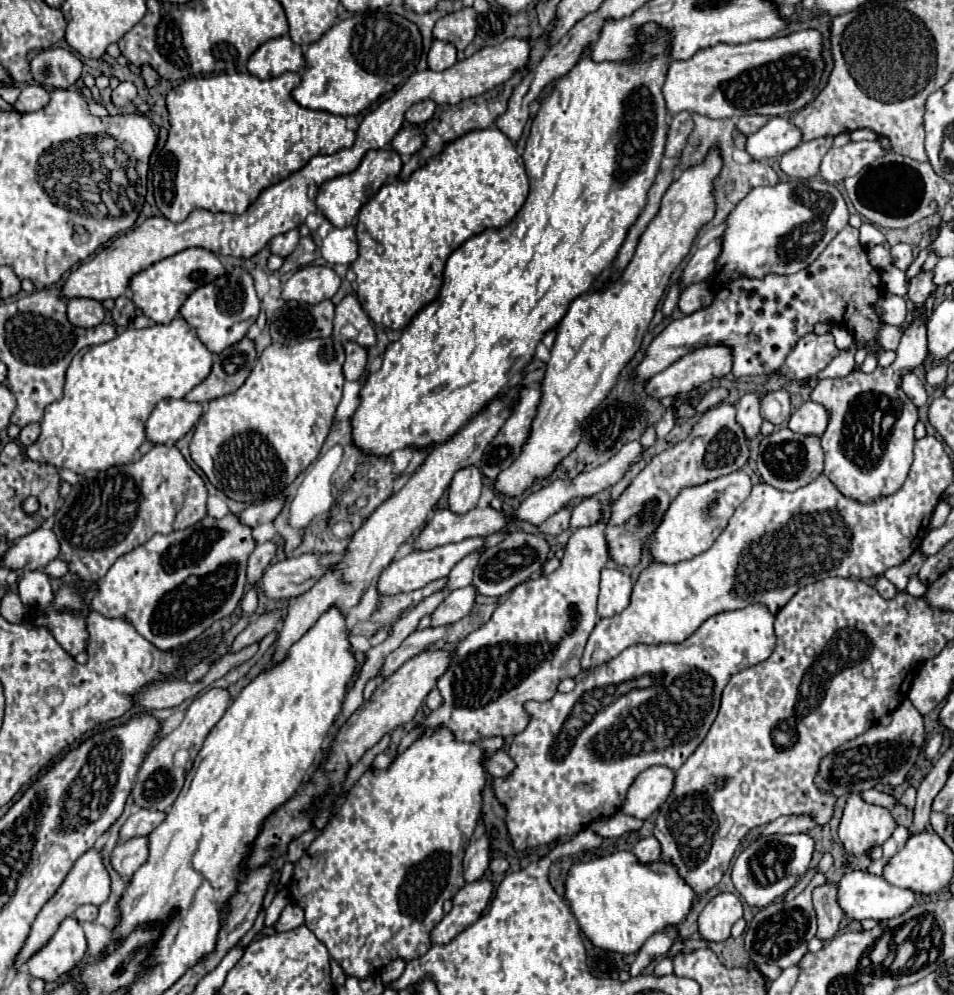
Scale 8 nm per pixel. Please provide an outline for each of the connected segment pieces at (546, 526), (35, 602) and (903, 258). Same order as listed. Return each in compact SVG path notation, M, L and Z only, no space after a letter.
M572 506L560 508L560 510L558 510L556 514L552 514L542 526L538 526L540 532L544 532L544 534L548 534L548 536L558 536L558 534L562 534L564 530L570 528L570 522L568 522L570 514L572 514Z
M42 570L24 572L18 582L18 595L27 610L48 606L54 598L48 574L44 574Z
M896 244L890 248L892 264L900 270L906 270L912 264L912 248L908 244Z

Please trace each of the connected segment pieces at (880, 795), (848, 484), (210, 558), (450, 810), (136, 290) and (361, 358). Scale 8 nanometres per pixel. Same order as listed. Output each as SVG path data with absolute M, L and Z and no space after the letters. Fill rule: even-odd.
M864 790L864 792L862 792L862 798L864 798L868 804L878 804L878 806L884 806L884 808L888 808L888 810L892 810L894 806L900 804L892 794L886 794L886 792L880 792L880 790Z
M920 272L910 280L908 298L914 302L914 320L904 330L896 360L888 368L876 368L870 374L852 370L838 380L820 380L810 394L810 400L820 402L828 410L828 428L822 436L824 476L844 494L862 504L872 504L884 496L892 496L904 484L912 466L914 426L918 422L918 408L908 400L900 388L904 372L922 364L928 356L926 348L926 300L936 292L934 272ZM868 436L872 444L868 450Z
M228 514L222 520L206 516L186 530L178 530L168 536L154 534L136 550L120 556L108 574L98 580L98 594L90 606L108 618L128 620L140 636L160 650L176 648L198 638L214 622L230 616L236 610L244 594L246 560L252 550L254 540L250 536L250 528L242 526L234 514Z
M440 728L436 730L432 736L422 736L418 738L410 748L406 748L390 766L390 770L376 770L370 768L364 772L364 776L354 784L354 788L348 792L346 802L340 806L340 810L332 816L332 820L328 822L328 826L320 832L320 836L316 836L316 840L306 848L304 856L294 864L294 874L292 874L292 882L290 882L290 894L292 898L296 898L296 904L306 912L306 926L316 934L316 938L328 948L330 956L334 960L340 962L340 966L344 968L346 976L358 976L358 978L366 978L370 974L378 974L378 970L382 970L390 960L396 958L404 958L404 960L414 960L424 956L432 942L430 942L430 930L434 928L434 924L438 924L442 920L442 904L446 900L452 900L456 896L456 892L464 886L464 878L462 878L462 858L464 852L468 848L468 840L474 834L474 828L478 826L478 820L482 816L482 808L484 808L484 798L482 792L488 784L488 772L486 772L486 760L490 756L494 756L498 750L502 750L506 744L504 738L500 736L492 736L492 738L480 738L476 742L460 742L456 740L456 736L452 734L452 730L448 728Z
M188 248L138 272L130 282L130 288L134 294L132 300L148 318L156 320L158 324L170 324L174 318L180 316L180 306L184 304L184 298L192 294L192 290L206 286L208 282L214 282L224 274L226 274L226 268L216 254L204 248Z
M348 342L344 346L344 350L346 350L346 362L344 362L344 376L346 376L346 380L362 378L364 372L366 372L366 364L368 364L366 348L362 348L356 342Z

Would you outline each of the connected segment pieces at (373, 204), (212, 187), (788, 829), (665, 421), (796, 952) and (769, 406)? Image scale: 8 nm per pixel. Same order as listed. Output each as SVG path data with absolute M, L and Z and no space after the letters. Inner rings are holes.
M498 128L472 130L450 142L442 154L430 158L428 164L416 170L406 182L394 180L384 184L378 194L362 206L356 224L360 256L350 268L356 274L356 296L364 312L374 324L388 330L404 330L424 306L438 298L442 282L436 282L436 278L442 278L448 256L468 238L488 228L504 228L522 208L526 196L528 176L524 172L524 162L516 152L514 142Z
M238 72L192 78L172 88L166 96L170 114L168 142L154 164L154 196L158 210L172 222L186 220L194 208L244 214L262 190L298 172L310 162L310 158L330 156L338 150L350 148L356 134L346 128L346 120L330 112L302 108L292 98L292 90L298 84L300 74L296 72L286 72L270 80L260 80L250 72Z
M780 816L778 820L770 822L762 836L772 836L772 834L808 834L816 824L808 816Z
M668 408L668 414L656 424L656 440L664 440L670 430L674 428L674 418L672 418L672 408Z
M816 874L812 878L812 882L806 886L806 890L802 894L798 894L794 900L790 900L790 902L776 900L768 908L762 908L748 922L746 934L744 934L746 936L744 944L756 964L776 964L780 968L788 968L788 966L796 966L800 962L800 958L808 952L808 940L812 936L816 936L816 928L818 928L810 892L816 886L824 886L824 884L826 884L824 874Z
M778 390L778 392L770 392L770 394L762 396L760 414L762 414L764 420L772 422L774 426L788 420L788 416L790 416L790 396L788 396L788 392Z

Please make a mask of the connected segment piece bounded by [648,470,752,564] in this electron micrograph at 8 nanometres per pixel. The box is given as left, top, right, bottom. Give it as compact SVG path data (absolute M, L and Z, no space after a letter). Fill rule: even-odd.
M742 470L708 480L706 484L700 484L700 486L684 488L670 502L660 526L654 530L650 538L648 552L652 560L660 564L676 564L706 552L716 542L716 538L726 530L730 516L748 498L750 490L752 490L750 478Z

